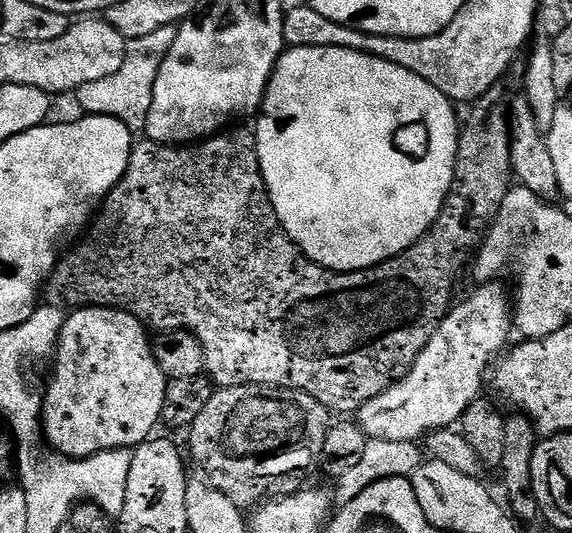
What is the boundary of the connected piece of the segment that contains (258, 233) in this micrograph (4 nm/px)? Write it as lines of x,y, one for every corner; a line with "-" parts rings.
494,90
481,96
478,100
472,101
470,108
473,109
470,110
466,120
464,117
461,128
453,185
449,187
445,204
441,207
441,213
433,227
420,240
414,242
406,252
401,252
370,268
361,268
357,272
335,272
331,268
316,264
285,233
285,229
281,227
279,218
275,214
273,204
269,200
269,191
265,180
261,176
261,163
257,157
256,131
249,129
248,132
247,129
241,128
245,126
237,126
232,130
222,131
212,138
206,138
188,146
157,144
154,140
142,139
142,144
141,141
134,143
127,170
120,182
105,197
105,202
101,205
88,235
72,250
66,251
58,260
57,267
53,269
53,274
47,281
48,303
53,306
73,304
69,306
74,309
123,308
150,329
157,328
156,330
161,332
174,332
183,328
186,332
195,334
203,346
205,372
217,388
267,385
269,388
294,389
297,392
311,394
324,408
329,409
330,413
357,414
361,405
367,403
369,399
383,394
411,370
420,352
431,341
431,336
435,334
436,328
443,322
446,314
451,311
451,305
454,303
453,283
456,282
461,267
468,260
470,263
471,257
488,237
489,230
496,222
499,210
503,206
503,198
507,198
509,189
514,187
507,99
505,100
501,90

